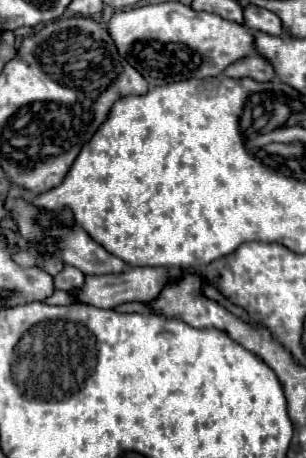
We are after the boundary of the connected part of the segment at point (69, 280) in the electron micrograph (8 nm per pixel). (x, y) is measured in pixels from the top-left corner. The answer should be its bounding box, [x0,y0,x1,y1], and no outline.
[53,266,83,290]

